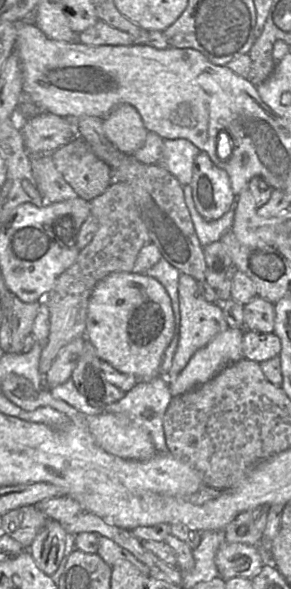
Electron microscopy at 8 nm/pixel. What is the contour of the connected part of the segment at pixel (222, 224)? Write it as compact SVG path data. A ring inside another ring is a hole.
M191 185L183 186L183 192L196 234L203 247L212 242L219 241L225 233L231 230L235 216L236 202L223 216L216 220L208 221L196 209Z

